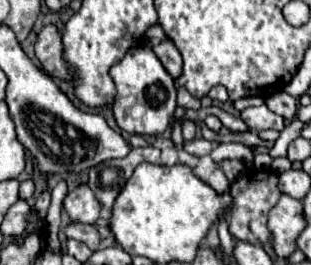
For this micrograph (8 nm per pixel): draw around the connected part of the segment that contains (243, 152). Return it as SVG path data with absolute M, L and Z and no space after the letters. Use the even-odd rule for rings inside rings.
M229 142L229 144L219 144L213 152L211 152L211 158L217 162L217 164L221 164L223 160L239 160L239 158L245 158L247 160L247 164L251 166L251 162L253 162L253 152L251 152L251 148L247 148L245 144L233 144L233 142Z

